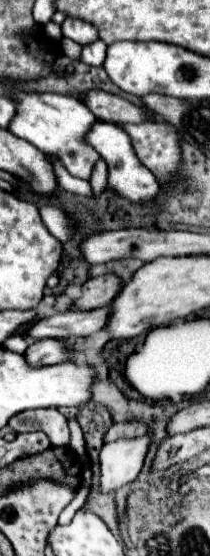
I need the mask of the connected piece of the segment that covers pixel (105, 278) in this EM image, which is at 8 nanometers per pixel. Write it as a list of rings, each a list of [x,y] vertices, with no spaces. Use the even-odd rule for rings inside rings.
[[[105,273],[101,277],[91,277],[83,285],[83,297],[75,301],[77,309],[97,309],[97,307],[107,307],[113,303],[117,293],[121,291],[121,277],[115,273]]]

